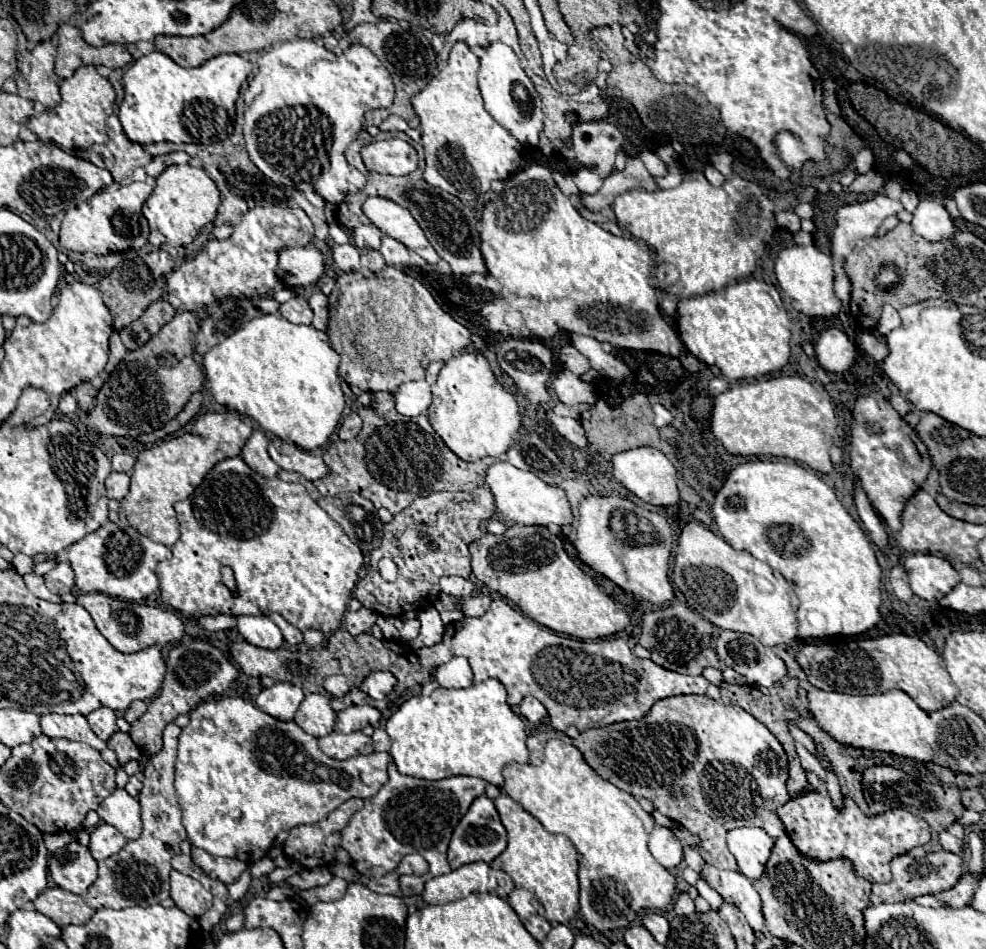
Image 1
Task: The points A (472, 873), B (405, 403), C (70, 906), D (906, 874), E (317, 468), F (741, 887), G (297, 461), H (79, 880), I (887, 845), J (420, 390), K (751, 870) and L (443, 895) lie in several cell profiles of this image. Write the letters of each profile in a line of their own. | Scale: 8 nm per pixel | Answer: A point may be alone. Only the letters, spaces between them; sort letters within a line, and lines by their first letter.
A L
B J
C
D
E G
F
H
I
K

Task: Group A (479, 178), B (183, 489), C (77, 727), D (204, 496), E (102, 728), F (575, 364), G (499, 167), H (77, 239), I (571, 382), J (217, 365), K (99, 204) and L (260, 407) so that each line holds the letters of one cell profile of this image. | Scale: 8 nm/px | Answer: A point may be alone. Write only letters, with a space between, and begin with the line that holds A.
A G
B
C
D
E
F
H K
I
J L

